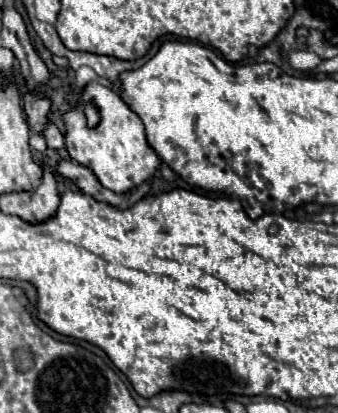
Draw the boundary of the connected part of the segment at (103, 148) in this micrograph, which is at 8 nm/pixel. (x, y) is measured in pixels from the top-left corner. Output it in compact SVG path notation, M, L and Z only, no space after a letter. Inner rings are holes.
M89 82L85 86L81 102L65 116L65 126L67 126L65 144L71 160L91 168L99 182L105 188L113 190L115 194L127 194L133 188L141 186L151 176L155 176L157 168L161 166L159 156L149 148L145 140L145 128L139 116L119 98L119 94L115 94L111 88L99 82ZM85 102L93 102L101 112L101 124L95 130L87 128L85 124L83 116Z

